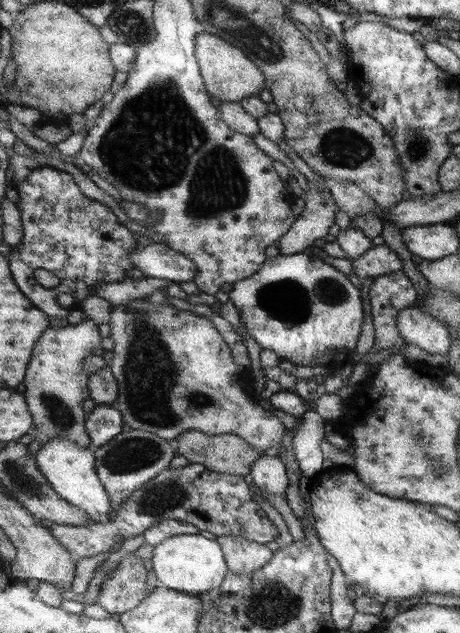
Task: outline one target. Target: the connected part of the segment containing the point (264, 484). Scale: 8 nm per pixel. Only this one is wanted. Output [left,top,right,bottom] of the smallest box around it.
[249,452,289,494]

